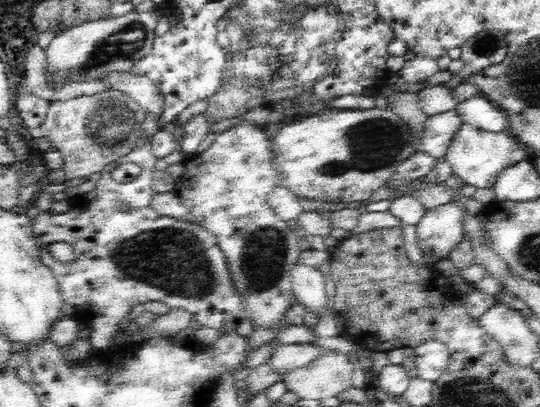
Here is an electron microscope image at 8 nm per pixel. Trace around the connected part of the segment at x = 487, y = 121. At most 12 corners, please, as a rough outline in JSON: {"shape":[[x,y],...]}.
{"shape":[[484,96],[457,103],[462,122],[497,133],[508,114]]}

